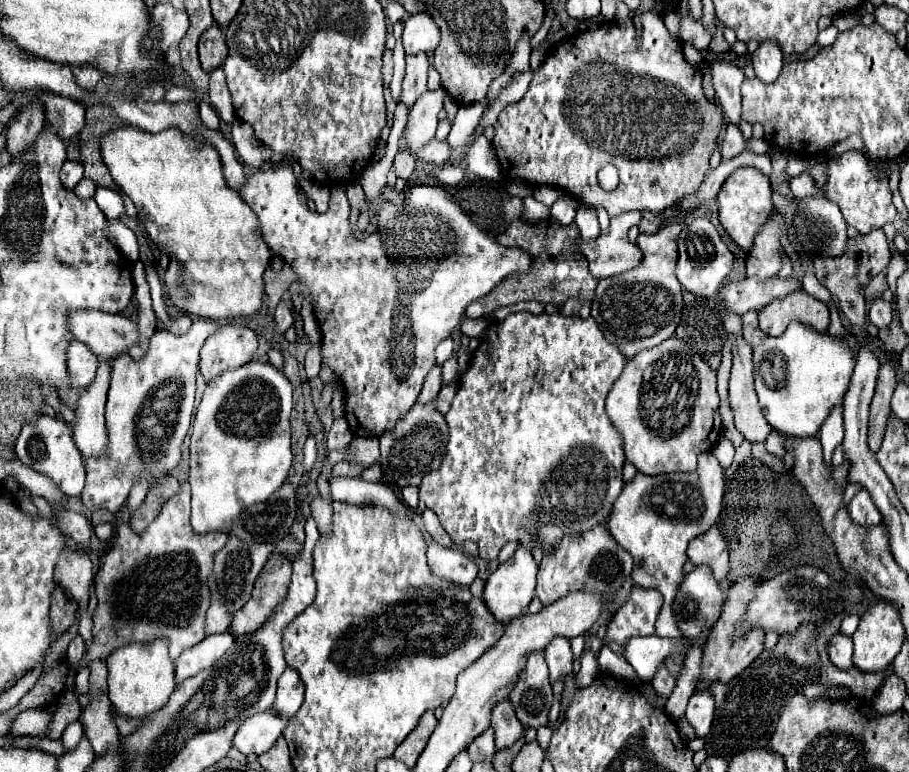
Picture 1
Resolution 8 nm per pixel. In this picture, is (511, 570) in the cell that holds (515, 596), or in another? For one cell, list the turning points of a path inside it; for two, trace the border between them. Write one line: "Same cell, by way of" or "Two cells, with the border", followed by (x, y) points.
Same cell, by way of (514, 596)

